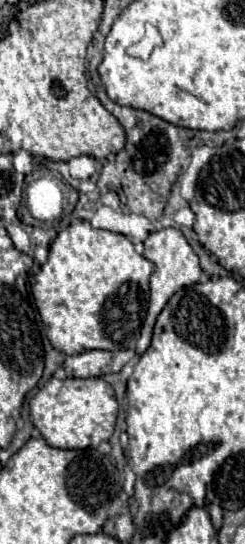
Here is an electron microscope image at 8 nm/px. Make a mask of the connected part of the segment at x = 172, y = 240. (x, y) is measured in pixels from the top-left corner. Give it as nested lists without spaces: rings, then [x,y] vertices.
[[[163,228],[157,232],[151,232],[145,238],[145,252],[143,256],[147,260],[151,260],[155,264],[155,272],[151,274],[151,302],[149,302],[149,310],[141,328],[141,338],[137,342],[137,352],[143,354],[149,344],[151,344],[151,334],[153,334],[153,324],[159,316],[159,312],[163,310],[163,306],[167,304],[167,300],[183,286],[191,286],[195,282],[199,282],[201,276],[201,266],[199,266],[199,258],[193,252],[193,248],[189,246],[189,242],[185,240],[183,232],[179,228]]]

